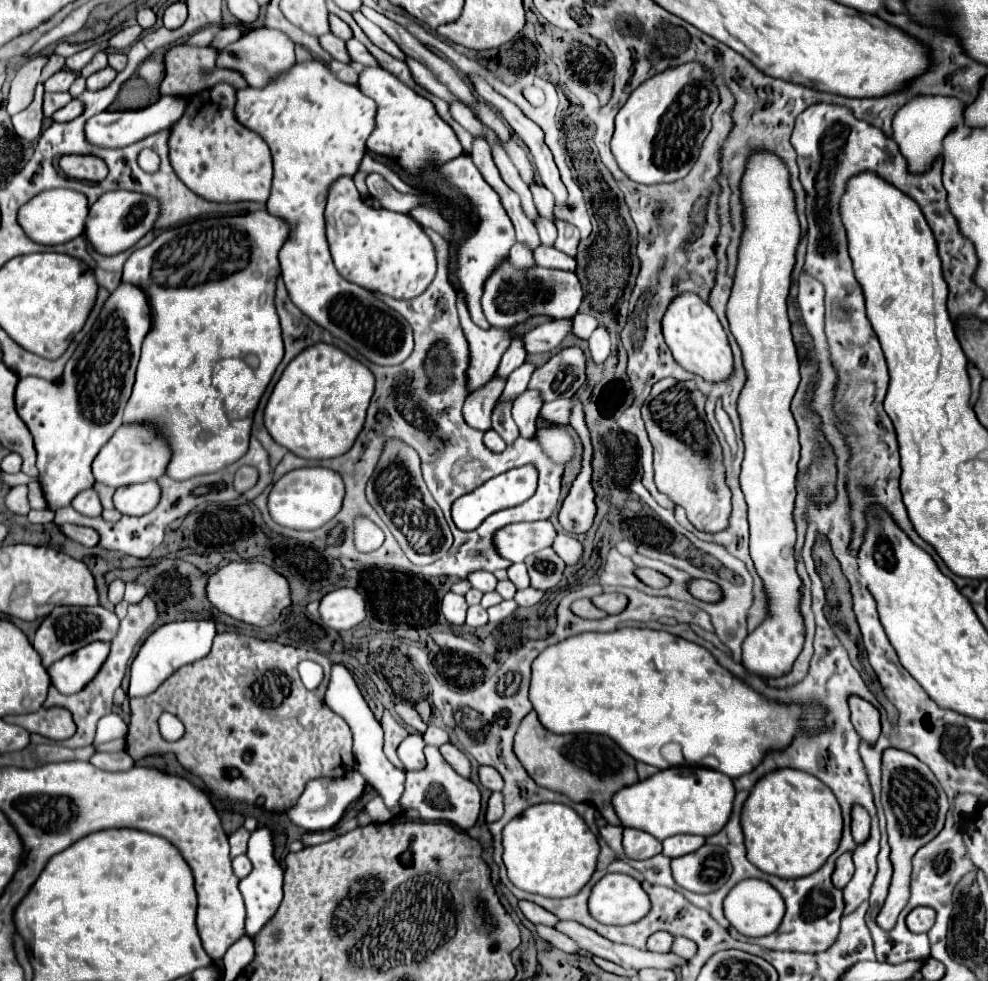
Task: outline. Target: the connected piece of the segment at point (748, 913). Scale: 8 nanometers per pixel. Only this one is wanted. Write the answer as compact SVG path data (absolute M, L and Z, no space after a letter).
M748 878L738 882L724 898L724 916L740 934L764 936L780 926L784 916L784 900L776 892L776 888L772 888L768 882L762 882L758 878Z

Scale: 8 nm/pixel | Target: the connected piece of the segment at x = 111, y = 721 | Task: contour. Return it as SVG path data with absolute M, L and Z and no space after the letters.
M116 712L104 716L104 718L98 722L94 746L104 744L104 742L110 742L110 740L116 740L116 738L124 738L124 736L126 736L124 724L126 724L126 722L124 722Z

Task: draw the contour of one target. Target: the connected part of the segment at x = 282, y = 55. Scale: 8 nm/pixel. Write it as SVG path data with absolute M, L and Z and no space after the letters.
M272 28L250 30L238 42L234 42L234 44L226 46L224 50L220 50L220 56L218 56L218 68L232 68L232 70L242 72L246 82L254 88L268 86L272 80L276 80L276 76L282 76L294 64L296 64L296 60L294 60L294 42L284 32L272 30Z

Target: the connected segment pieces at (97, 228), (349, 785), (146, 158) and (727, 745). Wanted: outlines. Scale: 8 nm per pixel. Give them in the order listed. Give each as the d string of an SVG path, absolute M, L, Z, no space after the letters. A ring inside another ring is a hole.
M114 190L102 194L96 204L90 206L86 224L84 224L84 234L92 248L102 254L102 256L112 256L120 254L128 248L132 248L144 234L152 230L152 224L158 216L158 202L138 194L138 192L128 192L128 190Z
M348 772L344 778L318 778L318 780L310 780L306 784L304 794L300 796L298 804L288 810L288 818L308 830L308 832L320 832L320 830L328 830L334 828L338 824L338 820L342 818L344 810L347 810L349 805L357 800L362 795L366 782L358 772Z
M142 150L140 156L138 156L138 164L140 164L142 170L154 172L156 168L160 168L160 158L158 158L156 152L152 152L152 150Z
M620 628L608 634L576 634L548 646L532 664L530 702L544 728L550 732L596 732L612 738L636 762L663 770L684 765L686 758L687 766L702 764L730 778L750 772L760 764L766 750L786 748L800 726L816 730L824 712L820 706L806 710L802 706L784 706L764 700L764 696L756 694L742 680L724 670L706 648L680 636L648 628Z

